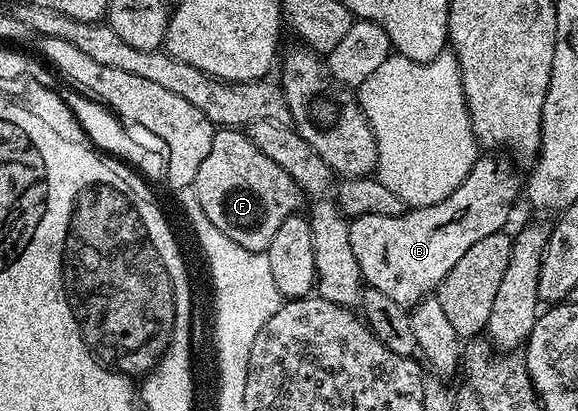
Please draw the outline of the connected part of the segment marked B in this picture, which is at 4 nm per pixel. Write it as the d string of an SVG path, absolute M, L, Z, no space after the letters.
M503 155L476 156L473 167L465 179L460 181L457 191L441 199L441 203L411 207L397 215L385 215L376 211L350 218L349 247L353 247L353 255L357 255L357 267L363 272L364 282L370 288L381 291L381 295L405 307L414 307L424 297L434 294L441 279L453 271L453 266L461 260L465 251L469 251L469 247L473 247L473 243L485 239L485 235L501 233L508 228L506 225L511 217L511 208L515 200L521 197L521 181L515 178L510 164L512 162Z

